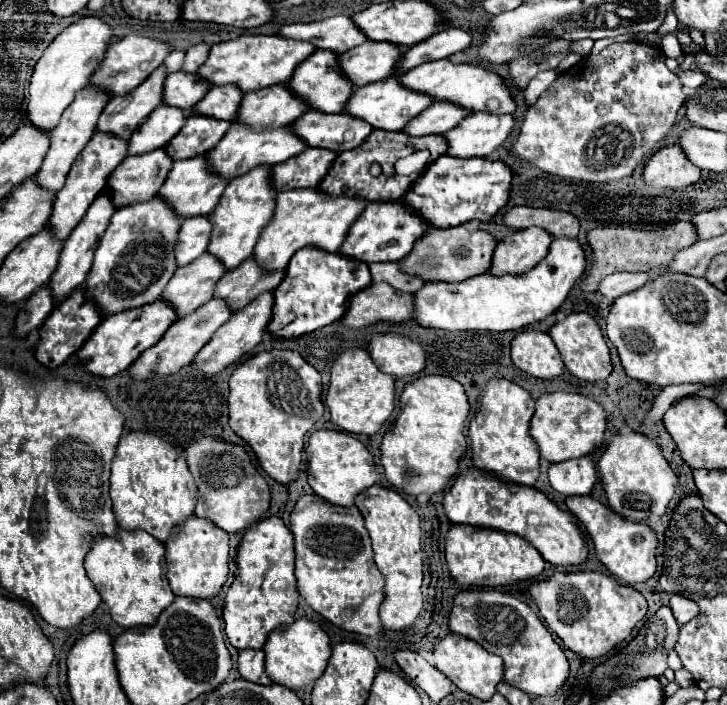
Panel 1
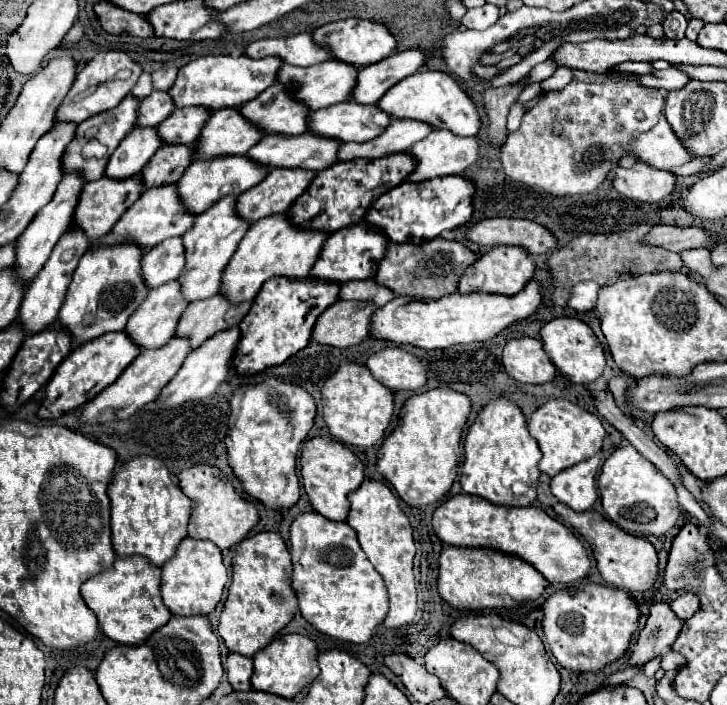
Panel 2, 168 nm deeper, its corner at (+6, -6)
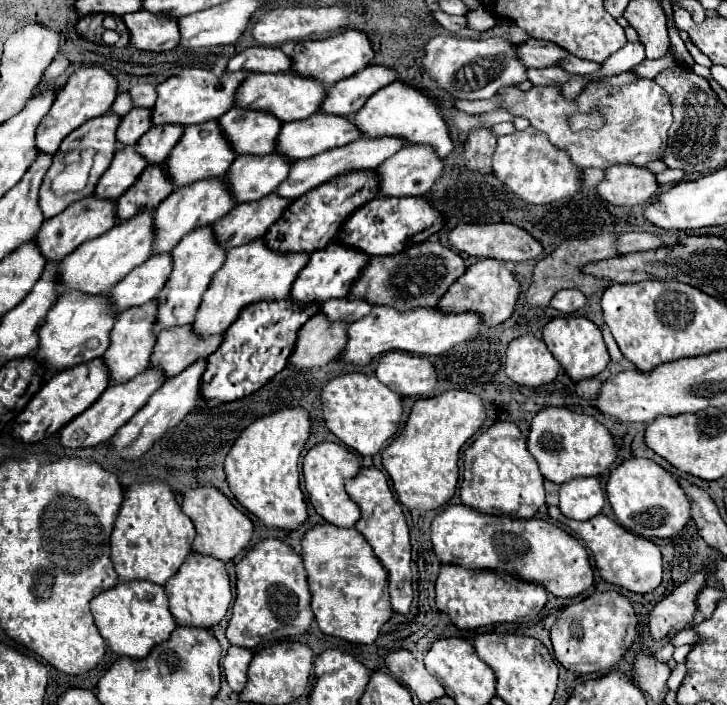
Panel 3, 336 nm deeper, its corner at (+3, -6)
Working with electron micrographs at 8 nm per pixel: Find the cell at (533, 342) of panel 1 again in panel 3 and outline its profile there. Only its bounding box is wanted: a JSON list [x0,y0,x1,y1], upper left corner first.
[506,335,560,387]

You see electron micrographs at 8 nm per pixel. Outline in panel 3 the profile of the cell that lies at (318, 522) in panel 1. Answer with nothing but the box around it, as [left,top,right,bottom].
[302,523,392,643]

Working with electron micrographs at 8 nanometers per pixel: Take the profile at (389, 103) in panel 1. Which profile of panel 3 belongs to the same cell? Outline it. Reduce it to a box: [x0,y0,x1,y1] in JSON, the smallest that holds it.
[276,113,360,161]

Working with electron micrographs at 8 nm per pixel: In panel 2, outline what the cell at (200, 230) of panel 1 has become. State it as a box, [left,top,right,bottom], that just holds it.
[141,237,185,289]

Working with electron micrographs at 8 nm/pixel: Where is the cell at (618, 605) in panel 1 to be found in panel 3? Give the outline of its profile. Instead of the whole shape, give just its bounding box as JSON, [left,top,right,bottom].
[550,591,636,675]

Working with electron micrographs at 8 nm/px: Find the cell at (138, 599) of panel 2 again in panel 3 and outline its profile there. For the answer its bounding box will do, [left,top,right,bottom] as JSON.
[90,581,176,659]

